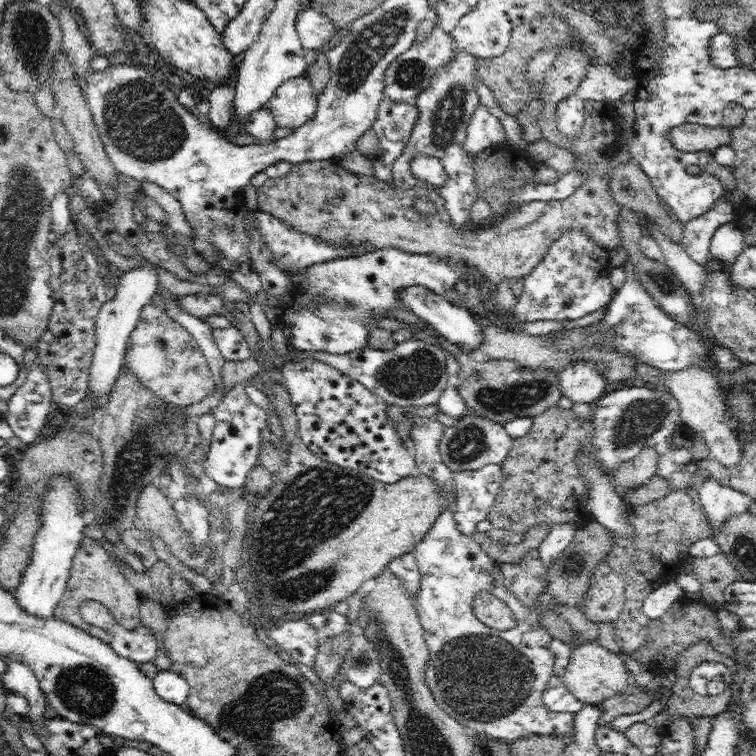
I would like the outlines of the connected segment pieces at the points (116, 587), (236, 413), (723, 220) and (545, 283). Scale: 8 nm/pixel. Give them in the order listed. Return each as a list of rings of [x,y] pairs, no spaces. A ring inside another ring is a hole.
[[[85,537],[80,541],[75,557],[71,562],[70,574],[68,577],[67,588],[53,612],[56,620],[63,620],[85,630],[92,636],[97,636],[100,640],[110,643],[113,637],[112,633],[108,633],[104,628],[99,628],[88,624],[80,614],[80,604],[84,604],[86,600],[96,600],[101,602],[114,616],[122,631],[129,632],[143,626],[142,617],[140,616],[140,605],[142,596],[138,589],[124,577],[124,573],[120,571],[116,559],[108,553],[106,547],[99,540]]]
[[[243,381],[225,392],[221,403],[210,412],[215,416],[215,427],[203,459],[206,476],[224,487],[240,488],[248,480],[248,473],[258,464],[263,442],[260,432],[268,426],[267,411],[250,401]]]
[[[726,196],[720,198],[712,210],[704,212],[702,216],[690,220],[684,225],[683,238],[680,245],[690,256],[690,259],[700,265],[706,265],[710,244],[714,232],[734,219],[735,203],[729,202]]]
[[[580,230],[569,231],[552,243],[542,263],[524,278],[522,294],[511,314],[522,323],[538,320],[563,323],[578,320],[596,310],[605,310],[616,291],[609,279],[612,270],[609,254],[602,246]]]

